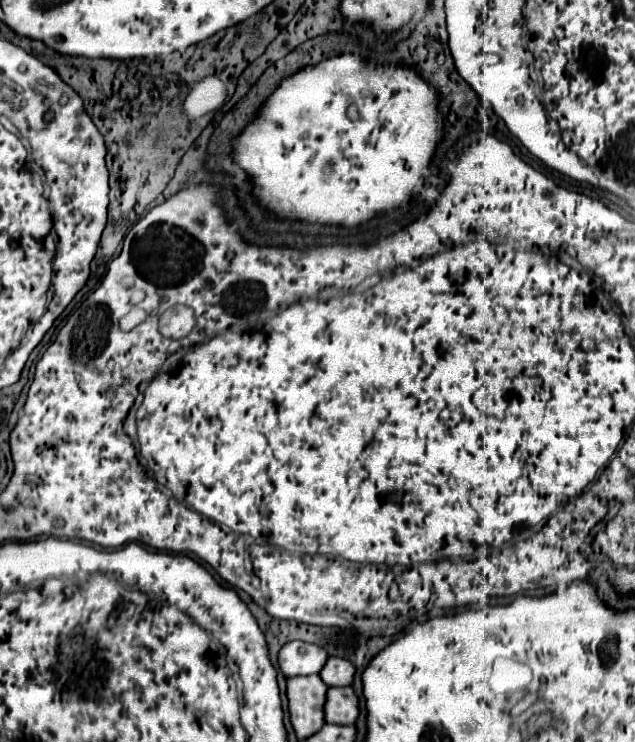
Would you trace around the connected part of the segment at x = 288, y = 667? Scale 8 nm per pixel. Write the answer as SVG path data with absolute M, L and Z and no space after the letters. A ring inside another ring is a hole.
M288 642L278 652L278 666L284 676L318 674L328 658L326 650L308 642Z

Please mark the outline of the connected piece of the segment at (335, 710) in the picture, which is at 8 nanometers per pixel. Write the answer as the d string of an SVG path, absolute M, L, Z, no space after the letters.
M350 686L344 688L328 688L326 704L324 704L326 722L350 726L358 718L358 698Z

